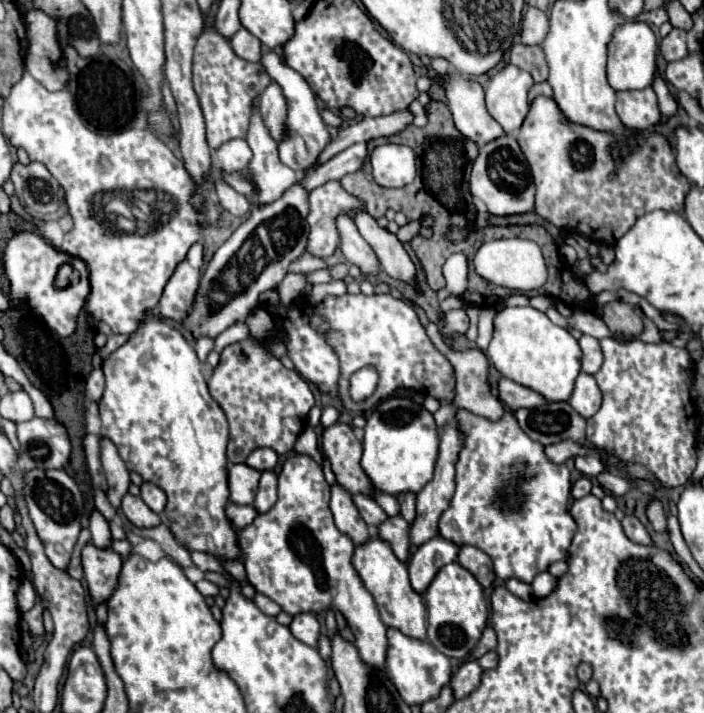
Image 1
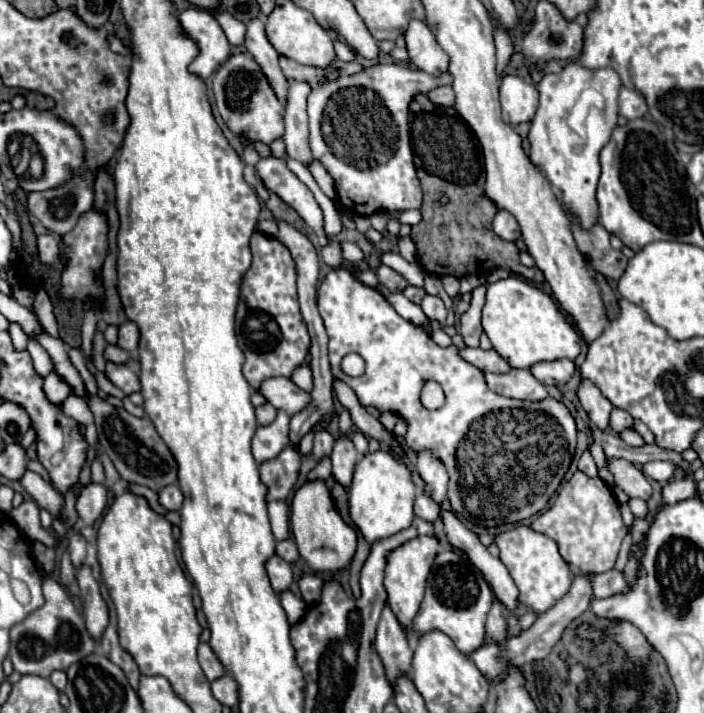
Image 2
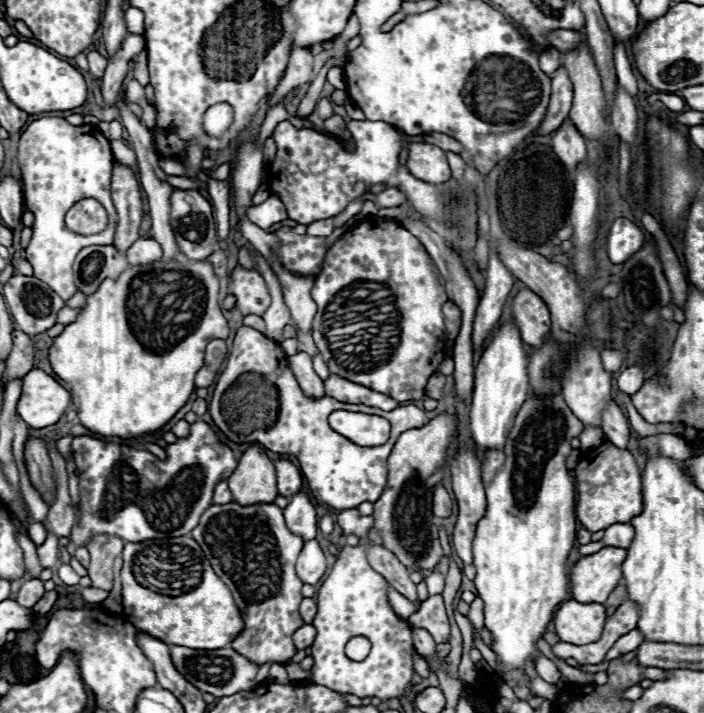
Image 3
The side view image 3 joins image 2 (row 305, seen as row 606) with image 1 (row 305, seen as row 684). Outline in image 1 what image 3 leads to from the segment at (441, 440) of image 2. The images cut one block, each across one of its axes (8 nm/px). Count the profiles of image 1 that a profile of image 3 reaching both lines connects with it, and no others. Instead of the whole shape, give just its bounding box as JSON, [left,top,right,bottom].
[312,294,456,414]

